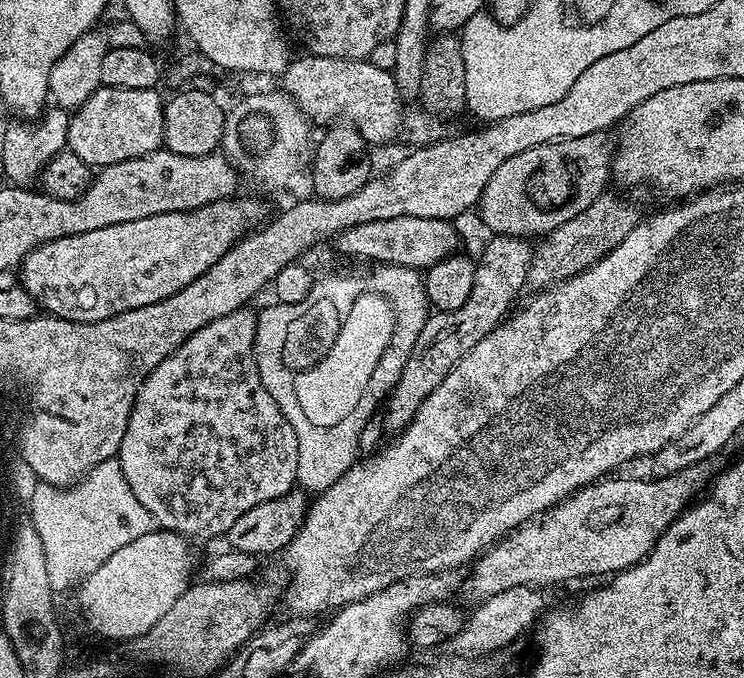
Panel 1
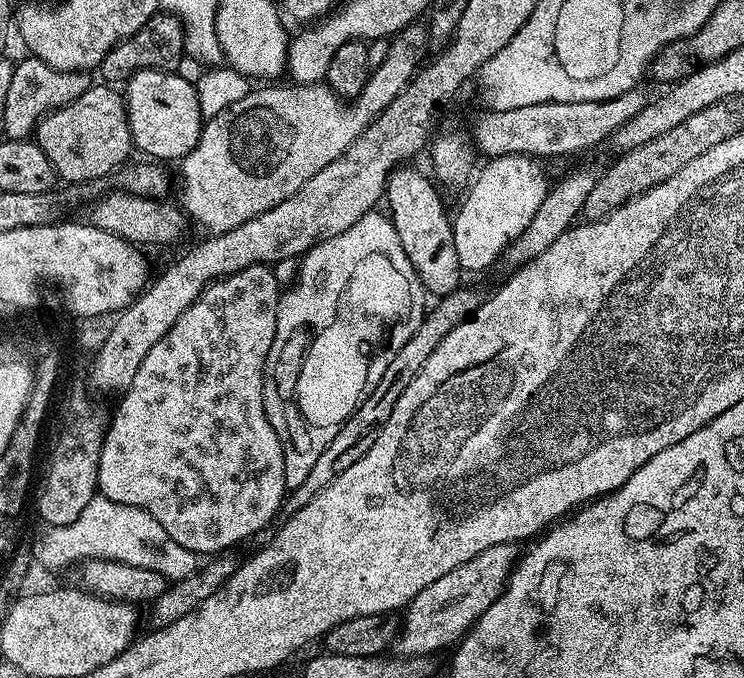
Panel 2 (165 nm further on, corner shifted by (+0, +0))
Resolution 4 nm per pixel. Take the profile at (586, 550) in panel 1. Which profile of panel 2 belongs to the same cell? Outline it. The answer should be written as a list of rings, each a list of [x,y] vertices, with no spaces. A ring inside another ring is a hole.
[[[499,544],[490,546],[490,550],[482,550],[470,562],[462,562],[462,566],[454,566],[450,574],[442,574],[438,582],[430,582],[426,590],[414,594],[414,598],[403,609],[402,623],[394,641],[395,655],[400,658],[410,656],[427,656],[432,652],[440,652],[444,647],[455,645],[464,639],[468,629],[486,612],[504,591],[512,569],[518,559],[516,544]]]

